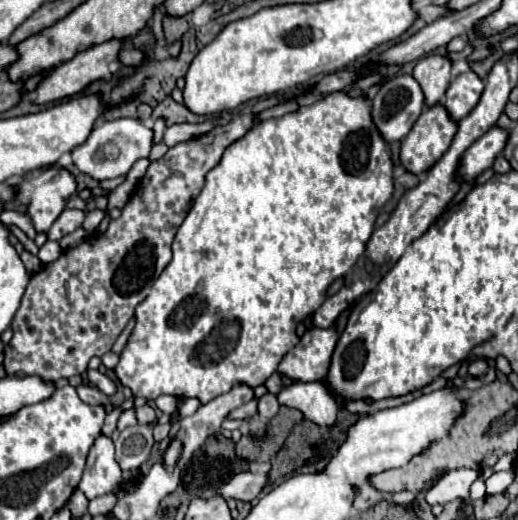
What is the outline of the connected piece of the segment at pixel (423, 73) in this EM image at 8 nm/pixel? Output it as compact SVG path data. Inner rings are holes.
M428 55L422 57L414 67L414 77L420 83L426 105L436 105L444 99L444 93L450 85L452 61L446 55Z

